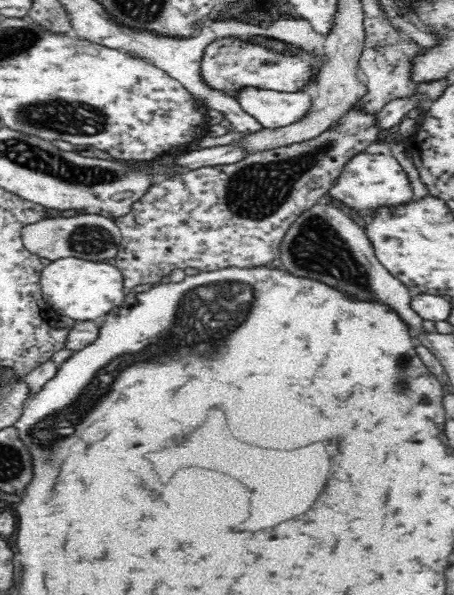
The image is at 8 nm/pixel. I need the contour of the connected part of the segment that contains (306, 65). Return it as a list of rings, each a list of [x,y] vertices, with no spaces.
[[[235,36],[219,38],[211,42],[203,52],[200,62],[201,76],[205,78],[205,84],[209,88],[223,92],[235,100],[237,92],[247,86],[277,92],[308,92],[308,85],[312,89],[318,84],[319,68],[323,60],[317,61],[317,52],[306,52],[299,47],[296,50],[293,54],[283,54],[262,44],[248,44]]]

